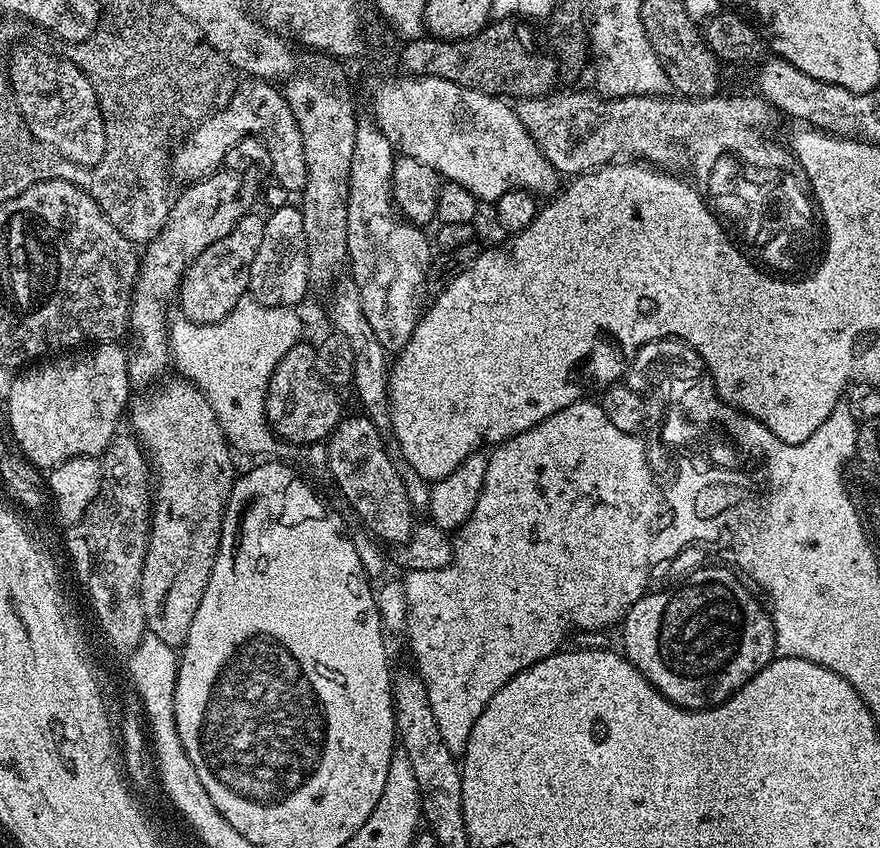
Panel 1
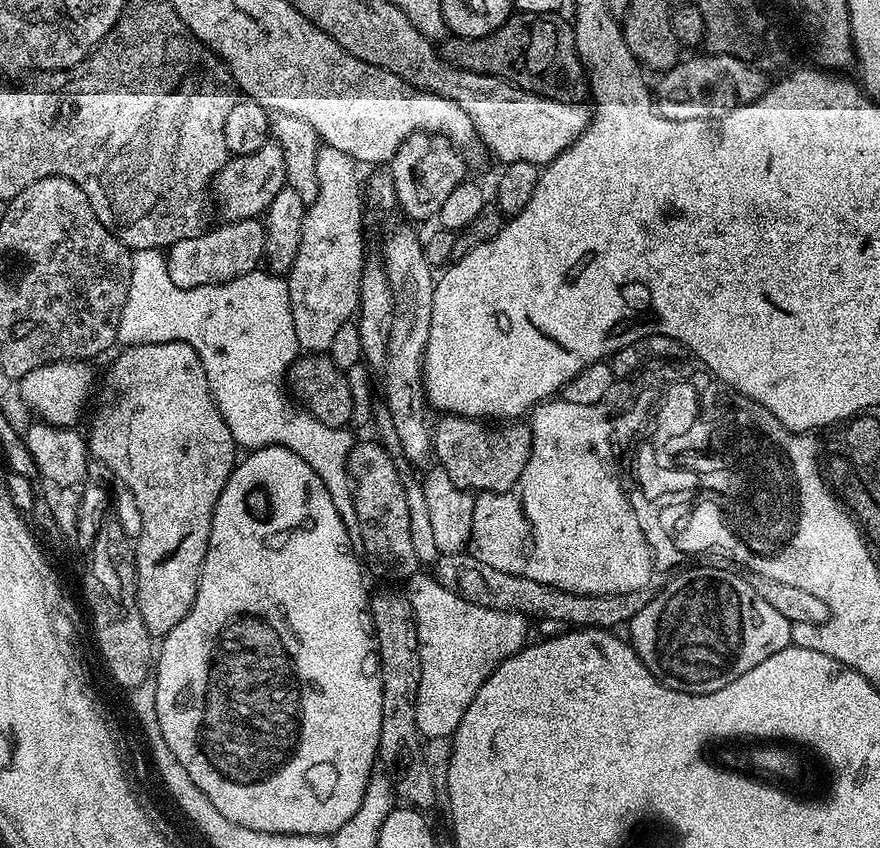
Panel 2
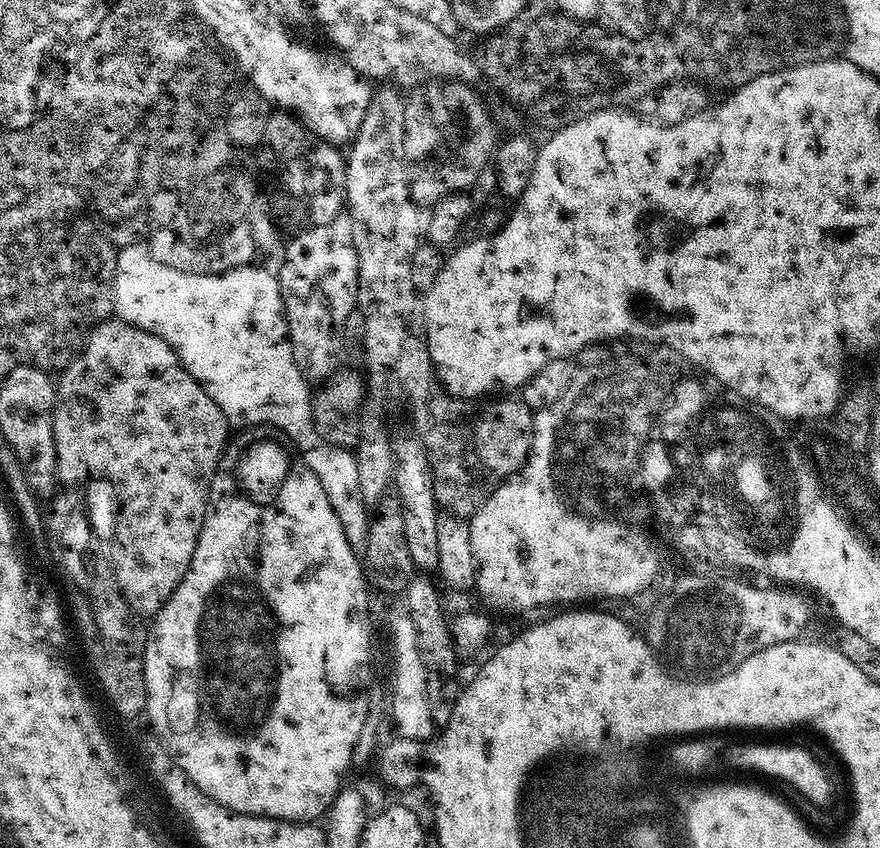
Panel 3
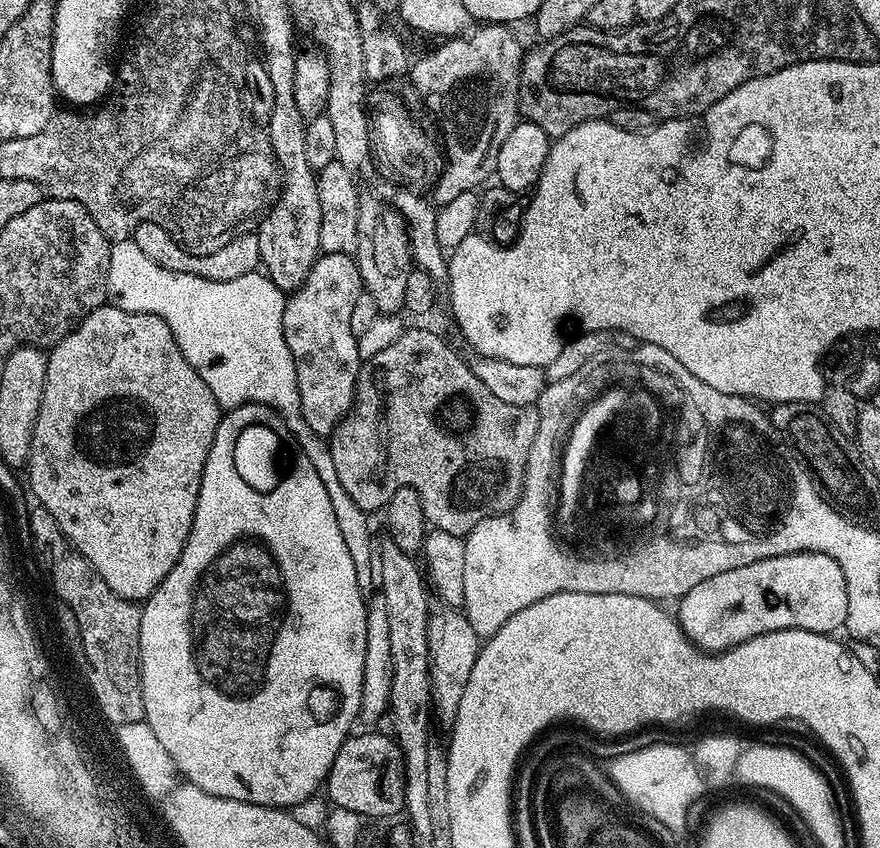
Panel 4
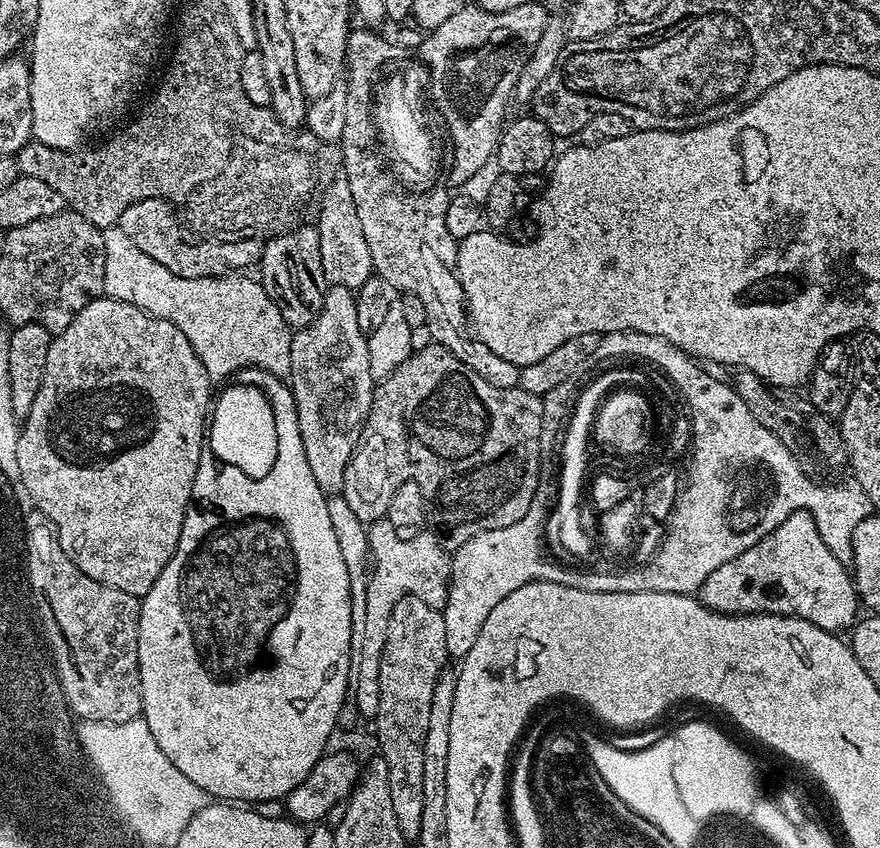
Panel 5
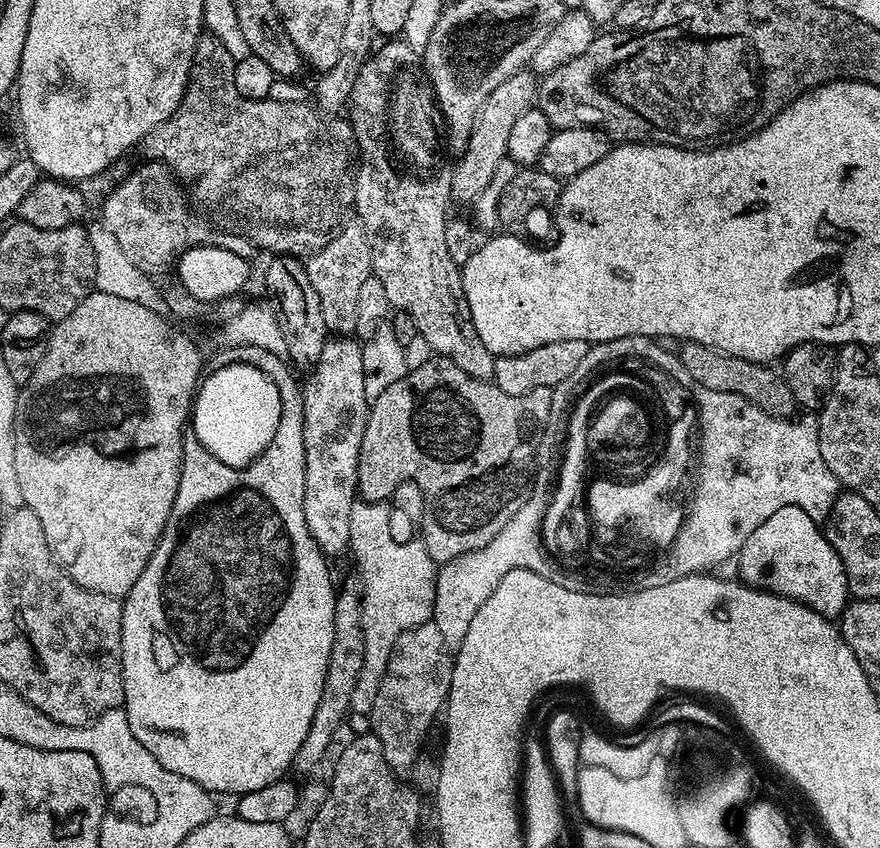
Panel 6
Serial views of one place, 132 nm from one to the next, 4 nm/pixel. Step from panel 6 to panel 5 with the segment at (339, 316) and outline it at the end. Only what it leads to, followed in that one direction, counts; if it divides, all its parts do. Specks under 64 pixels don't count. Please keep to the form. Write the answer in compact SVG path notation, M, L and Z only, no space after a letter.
M343 178L329 179L320 193L319 208L320 221L315 221L314 226L320 235L320 261L325 281L329 285L337 284L343 288L360 288L362 282L366 282L366 278L373 276L374 269L370 258L370 246L366 246L358 210L350 194L350 182Z

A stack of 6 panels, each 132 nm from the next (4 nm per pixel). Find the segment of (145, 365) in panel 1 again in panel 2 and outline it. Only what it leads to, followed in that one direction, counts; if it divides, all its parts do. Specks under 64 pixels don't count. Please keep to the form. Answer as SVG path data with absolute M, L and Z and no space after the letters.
M269 142L266 146L262 146L262 150L258 150L254 154L229 158L226 166L212 181L210 196L215 207L216 204L220 207L225 221L255 220L263 217L270 202L274 202L274 198L278 198L278 194L287 183L284 152L280 149L279 144Z

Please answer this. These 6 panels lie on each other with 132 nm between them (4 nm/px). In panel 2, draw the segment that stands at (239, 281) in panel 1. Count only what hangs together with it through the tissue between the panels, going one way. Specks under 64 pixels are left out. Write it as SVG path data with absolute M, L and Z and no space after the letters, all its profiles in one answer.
M259 219L221 223L221 228L209 227L194 238L182 238L166 249L170 282L179 288L197 288L225 284L257 271L264 258L264 225Z

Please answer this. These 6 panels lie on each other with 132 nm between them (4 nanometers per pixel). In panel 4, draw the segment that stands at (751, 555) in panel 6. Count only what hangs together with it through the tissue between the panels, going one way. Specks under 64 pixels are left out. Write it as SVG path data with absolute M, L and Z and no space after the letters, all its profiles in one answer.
M827 551L761 555L759 560L726 574L706 578L700 588L683 599L680 629L702 652L724 652L750 638L778 630L806 630L836 634L844 628L848 615L846 578L842 566Z

